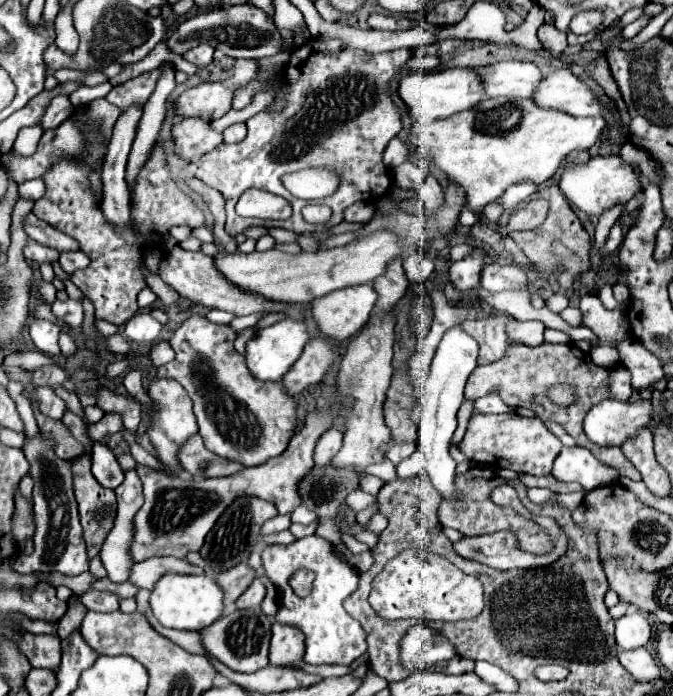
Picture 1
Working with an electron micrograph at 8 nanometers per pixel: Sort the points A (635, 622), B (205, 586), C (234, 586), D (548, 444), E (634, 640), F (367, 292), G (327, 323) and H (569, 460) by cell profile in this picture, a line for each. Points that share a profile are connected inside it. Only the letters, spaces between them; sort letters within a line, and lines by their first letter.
A E
B
C
D
F G
H

